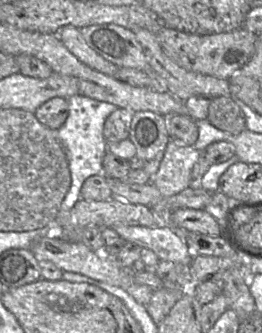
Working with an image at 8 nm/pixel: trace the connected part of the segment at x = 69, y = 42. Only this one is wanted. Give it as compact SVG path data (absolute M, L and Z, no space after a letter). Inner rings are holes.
M68 25L63 27L57 35L68 50L81 62L100 73L116 77L119 67L96 53L87 44L80 29Z

